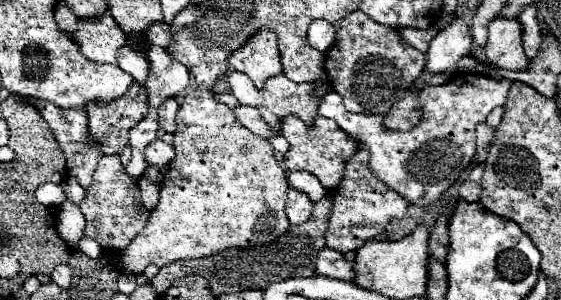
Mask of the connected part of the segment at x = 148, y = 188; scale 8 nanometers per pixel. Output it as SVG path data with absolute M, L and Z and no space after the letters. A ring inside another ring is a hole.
M142 175L140 181L138 181L138 187L140 187L140 191L142 191L142 203L144 203L144 207L146 207L148 211L152 211L152 209L156 207L156 203L158 203L160 185L148 181L148 179Z

